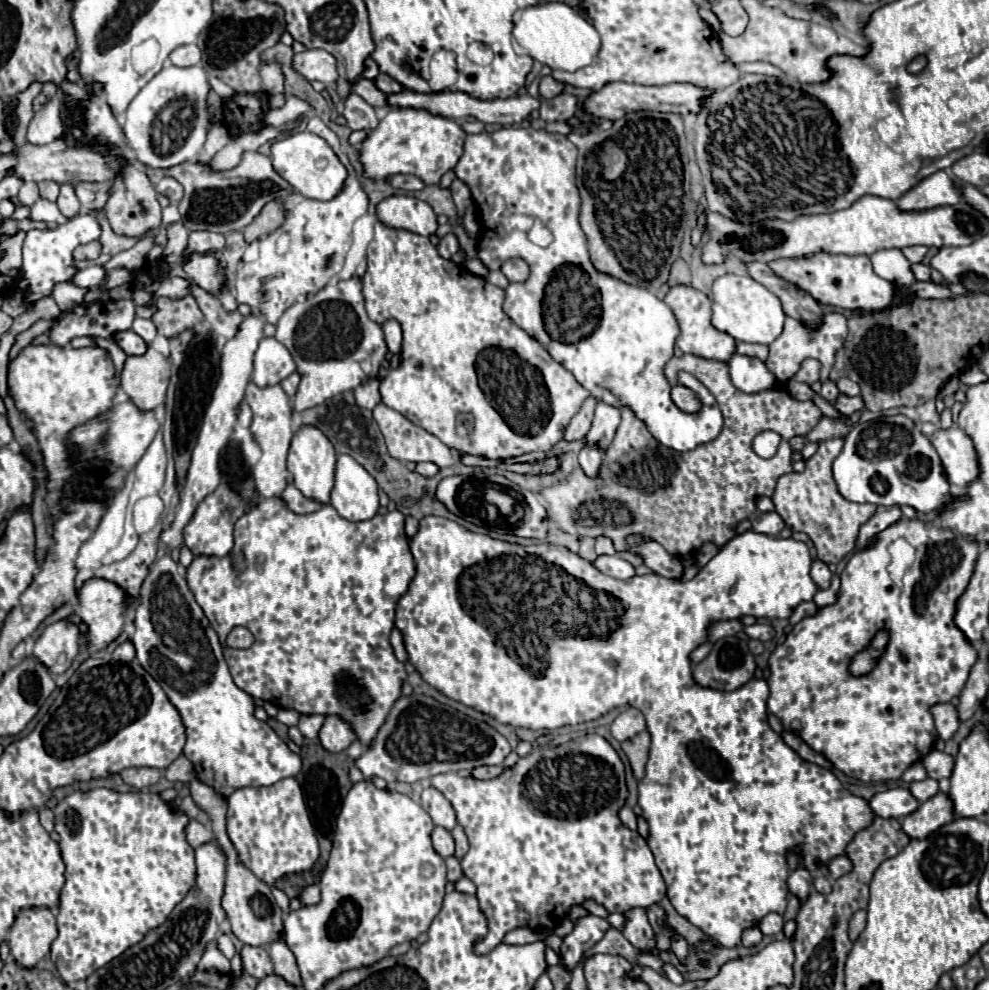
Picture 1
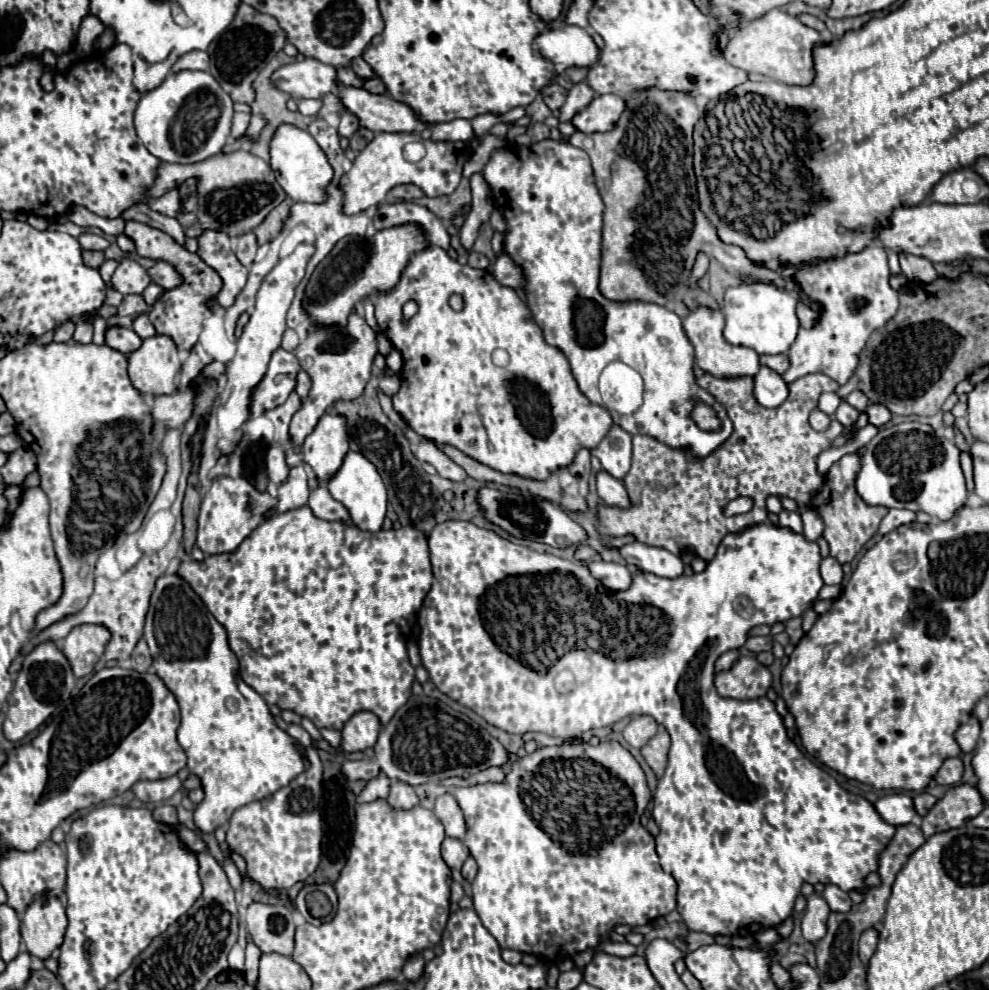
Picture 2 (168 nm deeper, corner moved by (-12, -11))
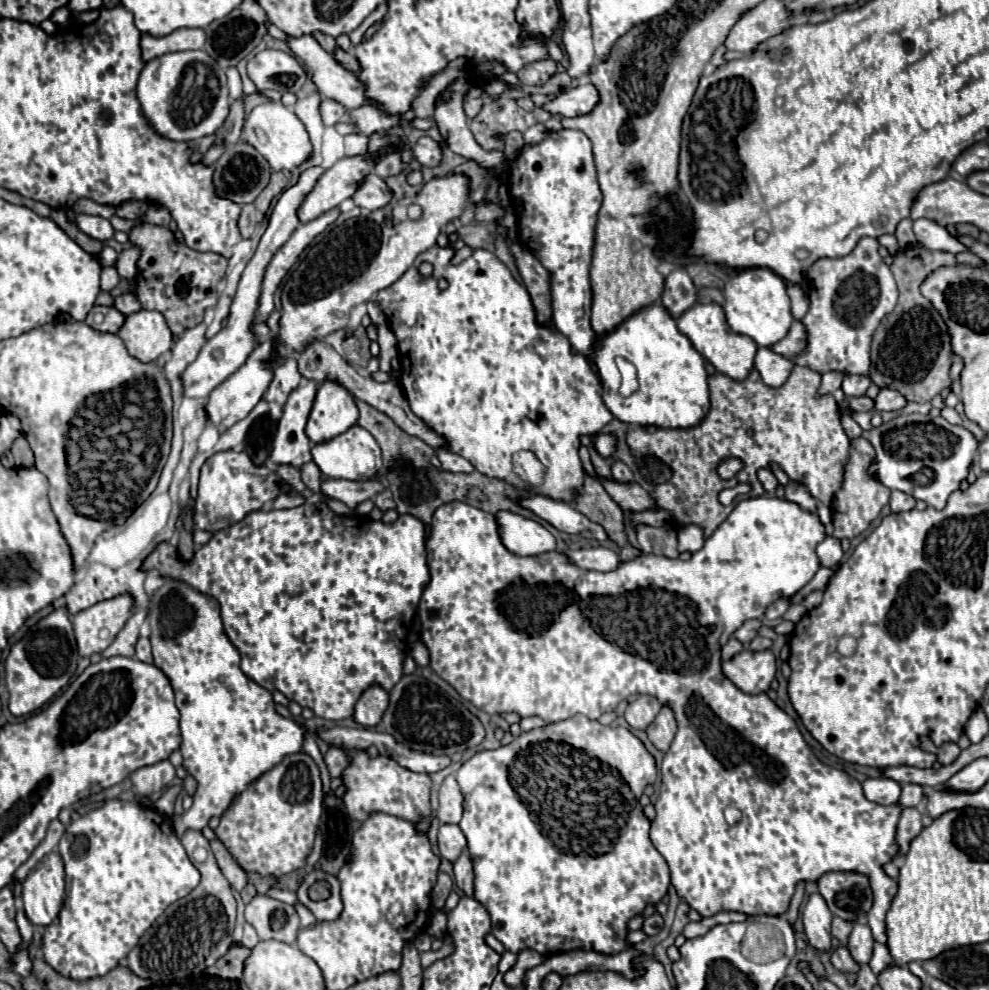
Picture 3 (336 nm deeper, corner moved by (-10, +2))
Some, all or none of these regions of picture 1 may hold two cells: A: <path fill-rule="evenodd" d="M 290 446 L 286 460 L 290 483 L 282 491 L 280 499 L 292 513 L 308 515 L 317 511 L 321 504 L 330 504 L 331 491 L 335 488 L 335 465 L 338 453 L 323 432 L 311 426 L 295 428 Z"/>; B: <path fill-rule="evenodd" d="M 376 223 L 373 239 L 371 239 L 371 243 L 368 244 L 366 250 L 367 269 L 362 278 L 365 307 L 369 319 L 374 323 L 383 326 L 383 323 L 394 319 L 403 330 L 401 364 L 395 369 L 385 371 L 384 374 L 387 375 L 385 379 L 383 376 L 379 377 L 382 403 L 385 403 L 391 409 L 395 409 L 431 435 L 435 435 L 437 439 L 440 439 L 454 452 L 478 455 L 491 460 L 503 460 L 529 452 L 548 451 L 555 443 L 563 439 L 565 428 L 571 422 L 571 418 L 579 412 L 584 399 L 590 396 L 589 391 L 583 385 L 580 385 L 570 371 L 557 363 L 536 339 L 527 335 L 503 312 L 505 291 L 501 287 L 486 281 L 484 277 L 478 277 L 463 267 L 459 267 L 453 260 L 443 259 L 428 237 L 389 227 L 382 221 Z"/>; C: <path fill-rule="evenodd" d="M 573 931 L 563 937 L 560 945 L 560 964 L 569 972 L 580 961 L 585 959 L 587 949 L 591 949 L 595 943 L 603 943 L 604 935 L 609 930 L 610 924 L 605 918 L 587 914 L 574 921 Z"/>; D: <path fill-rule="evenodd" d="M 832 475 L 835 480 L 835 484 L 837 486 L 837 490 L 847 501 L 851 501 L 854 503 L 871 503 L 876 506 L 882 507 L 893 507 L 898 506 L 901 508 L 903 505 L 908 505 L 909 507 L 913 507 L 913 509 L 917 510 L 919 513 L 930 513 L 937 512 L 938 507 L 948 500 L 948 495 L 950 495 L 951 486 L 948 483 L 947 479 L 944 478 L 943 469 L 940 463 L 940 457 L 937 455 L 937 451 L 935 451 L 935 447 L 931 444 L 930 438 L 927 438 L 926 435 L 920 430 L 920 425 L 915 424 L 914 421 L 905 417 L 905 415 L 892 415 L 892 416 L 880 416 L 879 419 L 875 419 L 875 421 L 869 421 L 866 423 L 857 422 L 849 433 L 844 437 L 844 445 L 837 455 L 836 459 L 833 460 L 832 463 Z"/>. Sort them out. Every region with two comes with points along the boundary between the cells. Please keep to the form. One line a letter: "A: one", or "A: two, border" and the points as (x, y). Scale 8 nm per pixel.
A: two, border (290, 483), (305, 497), (320, 504)
B: one
C: one
D: one

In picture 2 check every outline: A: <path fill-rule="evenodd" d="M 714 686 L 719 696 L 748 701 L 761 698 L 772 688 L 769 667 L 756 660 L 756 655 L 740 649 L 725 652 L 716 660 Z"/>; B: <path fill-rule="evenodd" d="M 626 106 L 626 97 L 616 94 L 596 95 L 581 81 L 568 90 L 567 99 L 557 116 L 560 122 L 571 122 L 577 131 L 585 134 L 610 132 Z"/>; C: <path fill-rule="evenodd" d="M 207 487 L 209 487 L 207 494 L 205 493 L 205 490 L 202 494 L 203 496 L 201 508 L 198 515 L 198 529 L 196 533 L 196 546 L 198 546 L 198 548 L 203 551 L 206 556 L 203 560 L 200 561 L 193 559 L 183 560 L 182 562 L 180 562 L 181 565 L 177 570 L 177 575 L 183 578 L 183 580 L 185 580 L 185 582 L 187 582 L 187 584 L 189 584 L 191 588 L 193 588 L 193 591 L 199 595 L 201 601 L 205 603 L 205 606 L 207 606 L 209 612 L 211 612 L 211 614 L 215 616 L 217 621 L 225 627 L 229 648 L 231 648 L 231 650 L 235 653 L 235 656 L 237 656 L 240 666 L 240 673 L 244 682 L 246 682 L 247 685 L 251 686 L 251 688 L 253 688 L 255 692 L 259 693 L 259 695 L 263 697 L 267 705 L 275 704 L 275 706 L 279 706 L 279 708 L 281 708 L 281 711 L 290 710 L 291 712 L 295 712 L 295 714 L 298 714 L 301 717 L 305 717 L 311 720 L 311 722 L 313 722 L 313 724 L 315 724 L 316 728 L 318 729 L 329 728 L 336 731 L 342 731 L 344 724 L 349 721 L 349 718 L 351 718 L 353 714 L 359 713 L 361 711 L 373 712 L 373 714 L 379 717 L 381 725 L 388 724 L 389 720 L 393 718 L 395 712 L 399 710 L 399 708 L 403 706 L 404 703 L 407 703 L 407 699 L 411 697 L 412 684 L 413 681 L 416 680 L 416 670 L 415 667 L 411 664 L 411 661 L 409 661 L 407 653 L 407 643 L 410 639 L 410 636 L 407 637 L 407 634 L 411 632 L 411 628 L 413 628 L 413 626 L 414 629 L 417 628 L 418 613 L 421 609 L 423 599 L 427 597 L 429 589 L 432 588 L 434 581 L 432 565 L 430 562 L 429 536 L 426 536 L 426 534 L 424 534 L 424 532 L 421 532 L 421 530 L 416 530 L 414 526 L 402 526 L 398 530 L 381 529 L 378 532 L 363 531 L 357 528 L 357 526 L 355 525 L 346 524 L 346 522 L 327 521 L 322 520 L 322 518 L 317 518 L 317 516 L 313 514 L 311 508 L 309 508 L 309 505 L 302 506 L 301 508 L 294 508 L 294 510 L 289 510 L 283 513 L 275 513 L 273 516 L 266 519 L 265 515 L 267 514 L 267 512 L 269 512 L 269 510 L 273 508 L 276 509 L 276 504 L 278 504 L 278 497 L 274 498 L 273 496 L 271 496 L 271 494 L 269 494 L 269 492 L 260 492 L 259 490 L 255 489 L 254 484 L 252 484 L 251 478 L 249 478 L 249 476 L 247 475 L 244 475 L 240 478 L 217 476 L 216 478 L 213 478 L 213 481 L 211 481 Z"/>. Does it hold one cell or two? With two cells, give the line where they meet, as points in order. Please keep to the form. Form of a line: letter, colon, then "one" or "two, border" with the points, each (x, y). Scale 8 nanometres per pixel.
A: two, border (742, 653), (729, 669), (715, 672)
B: two, border (595, 94), (587, 105), (570, 121)
C: two, border (265, 518), (230, 552), (206, 555)

